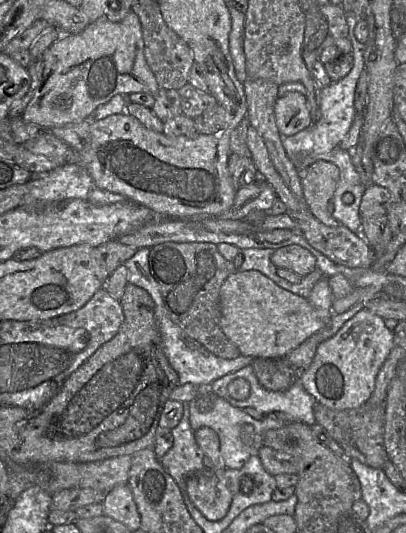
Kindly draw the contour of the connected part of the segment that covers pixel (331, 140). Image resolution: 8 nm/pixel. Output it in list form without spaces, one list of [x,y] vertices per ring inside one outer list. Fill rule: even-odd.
[[[355,16],[347,17],[348,38],[352,45],[353,66],[350,72],[342,79],[331,82],[328,86],[320,90],[320,112],[321,117],[309,127],[299,131],[291,136],[282,136],[282,143],[288,157],[292,160],[298,172],[306,169],[317,160],[327,160],[334,163],[340,172],[337,188],[330,199],[334,203],[332,216],[340,224],[346,226],[354,233],[362,234],[361,217],[359,207],[365,186],[361,182],[359,173],[353,166],[351,152],[339,149],[339,144],[349,132],[353,120],[356,116],[355,110],[355,92],[358,80],[365,68],[364,50],[365,44],[360,43],[354,35],[354,27],[359,18]],[[345,193],[351,193],[354,200],[350,204],[345,204],[342,196]]]

